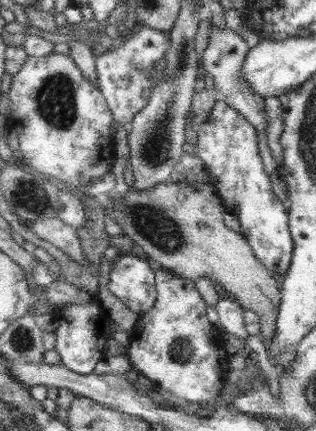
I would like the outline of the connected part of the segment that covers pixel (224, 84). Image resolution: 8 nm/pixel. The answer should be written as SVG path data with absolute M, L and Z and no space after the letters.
M210 23L210 39L206 50L202 53L202 67L214 78L215 87L222 94L222 104L236 108L237 111L258 131L266 133L268 129L268 115L266 115L265 99L255 95L241 83L240 71L249 51L248 45L236 31L225 27L221 29Z

